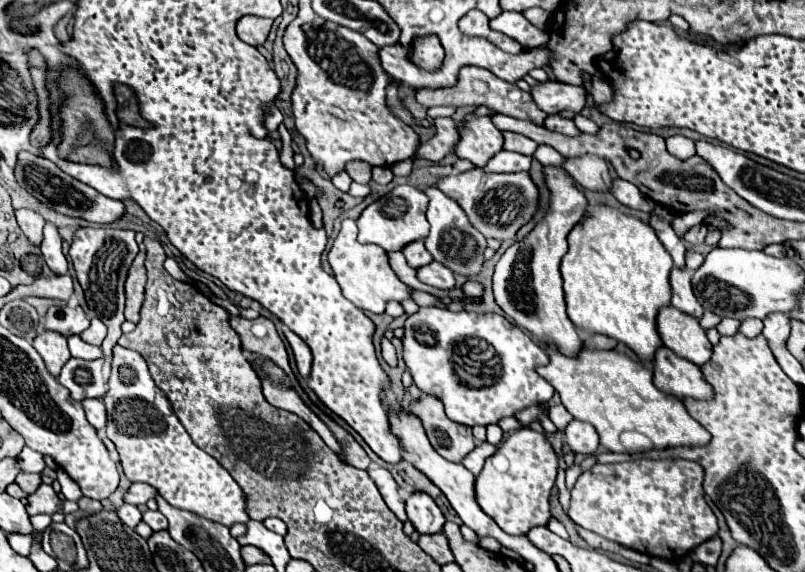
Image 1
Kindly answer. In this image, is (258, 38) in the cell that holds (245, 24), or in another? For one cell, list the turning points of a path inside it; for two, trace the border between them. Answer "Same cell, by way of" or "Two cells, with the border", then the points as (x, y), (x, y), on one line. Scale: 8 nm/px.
Same cell, by way of (254, 29)

